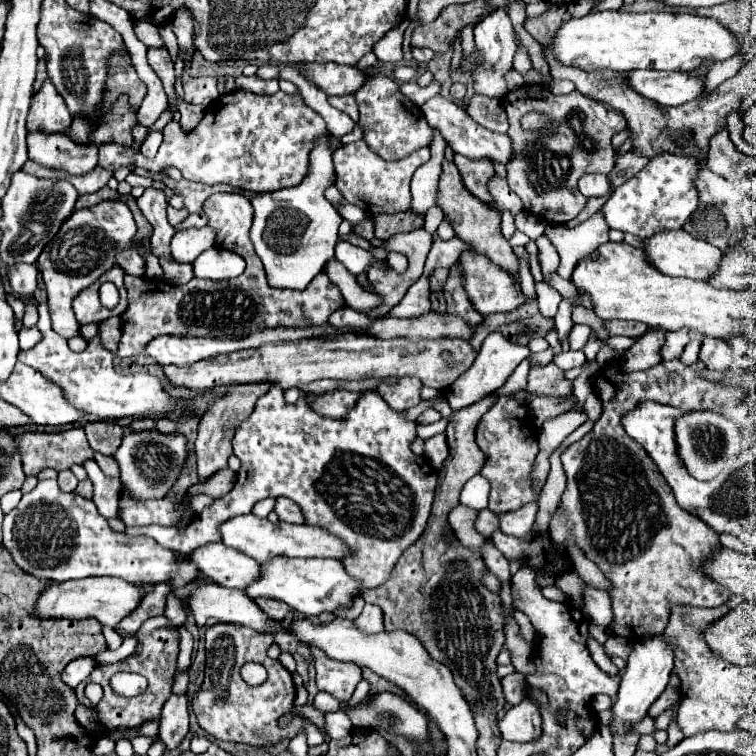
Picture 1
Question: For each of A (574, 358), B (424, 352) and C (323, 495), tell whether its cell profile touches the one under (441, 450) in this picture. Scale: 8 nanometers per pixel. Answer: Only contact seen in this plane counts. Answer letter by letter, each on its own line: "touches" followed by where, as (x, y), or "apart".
A: apart
B: apart
C: touches (429, 462)

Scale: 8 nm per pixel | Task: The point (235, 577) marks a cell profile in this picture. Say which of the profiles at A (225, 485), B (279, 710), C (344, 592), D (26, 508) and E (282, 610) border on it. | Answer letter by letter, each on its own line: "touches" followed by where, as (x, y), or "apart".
A: apart
B: apart
C: touches (257, 579)
D: touches (196, 565)
E: apart

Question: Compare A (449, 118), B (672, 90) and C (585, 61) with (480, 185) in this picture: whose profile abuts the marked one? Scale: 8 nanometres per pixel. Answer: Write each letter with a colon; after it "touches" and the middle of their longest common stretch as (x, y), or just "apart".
A: touches (471, 159)
B: apart
C: apart

